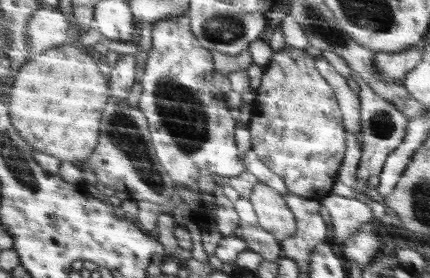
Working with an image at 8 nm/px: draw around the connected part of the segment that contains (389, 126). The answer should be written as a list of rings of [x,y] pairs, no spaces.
[[[352,70],[352,79],[359,85],[361,102],[361,136],[363,137],[360,163],[356,174],[359,188],[355,191],[362,193],[367,189],[367,179],[378,175],[383,169],[386,159],[403,142],[407,132],[409,119],[398,111],[398,108],[383,97],[380,97],[370,86]]]

